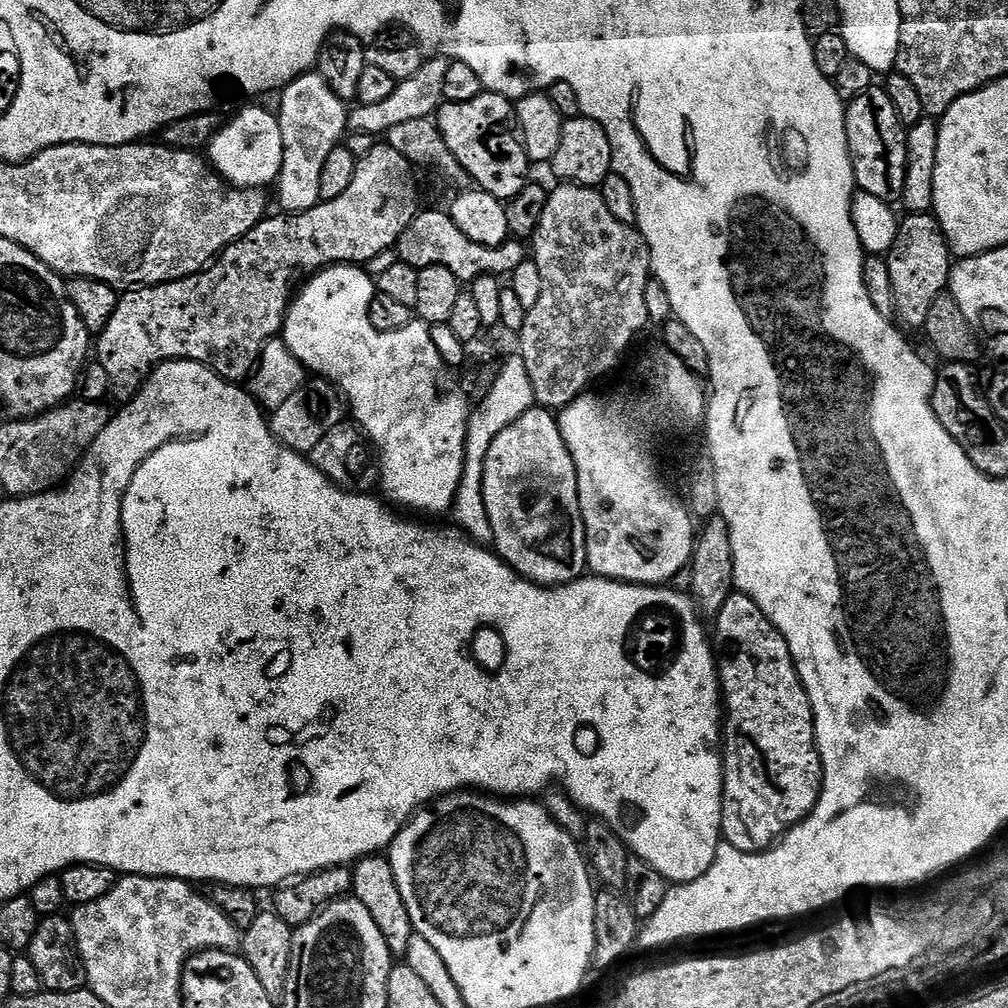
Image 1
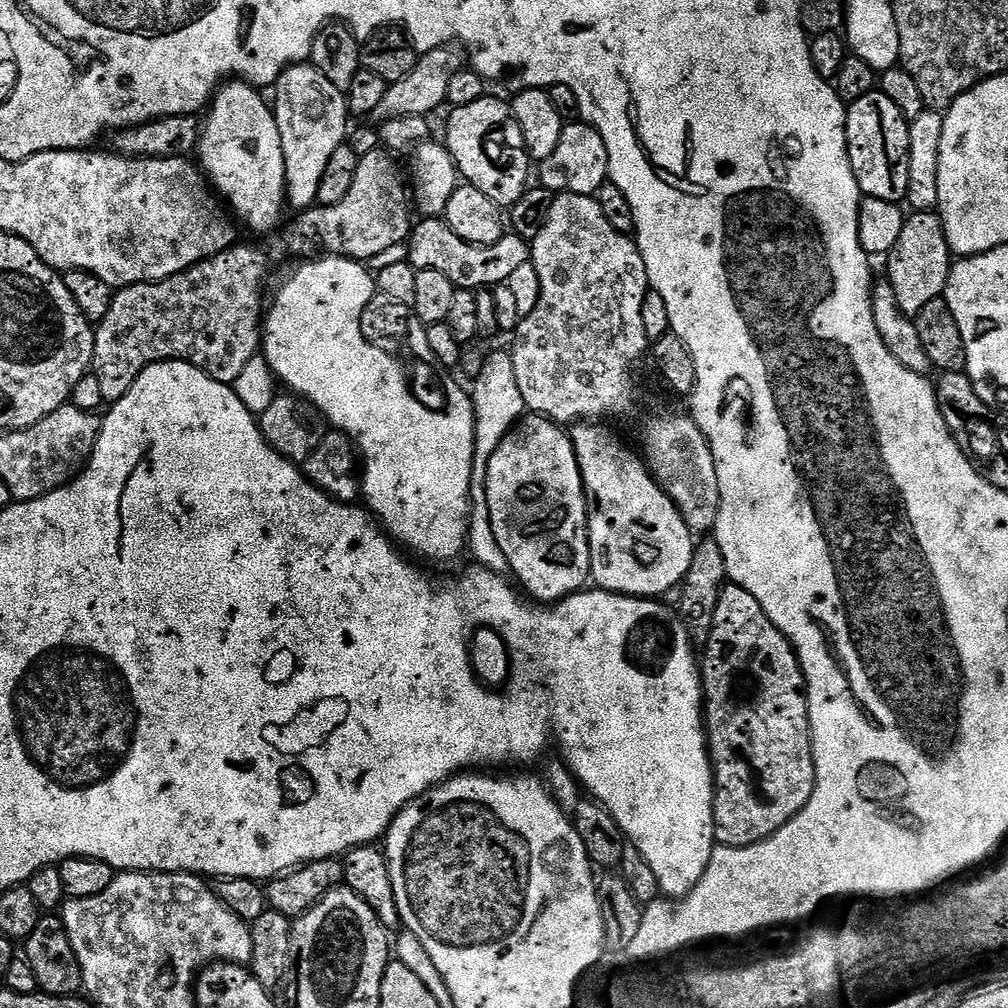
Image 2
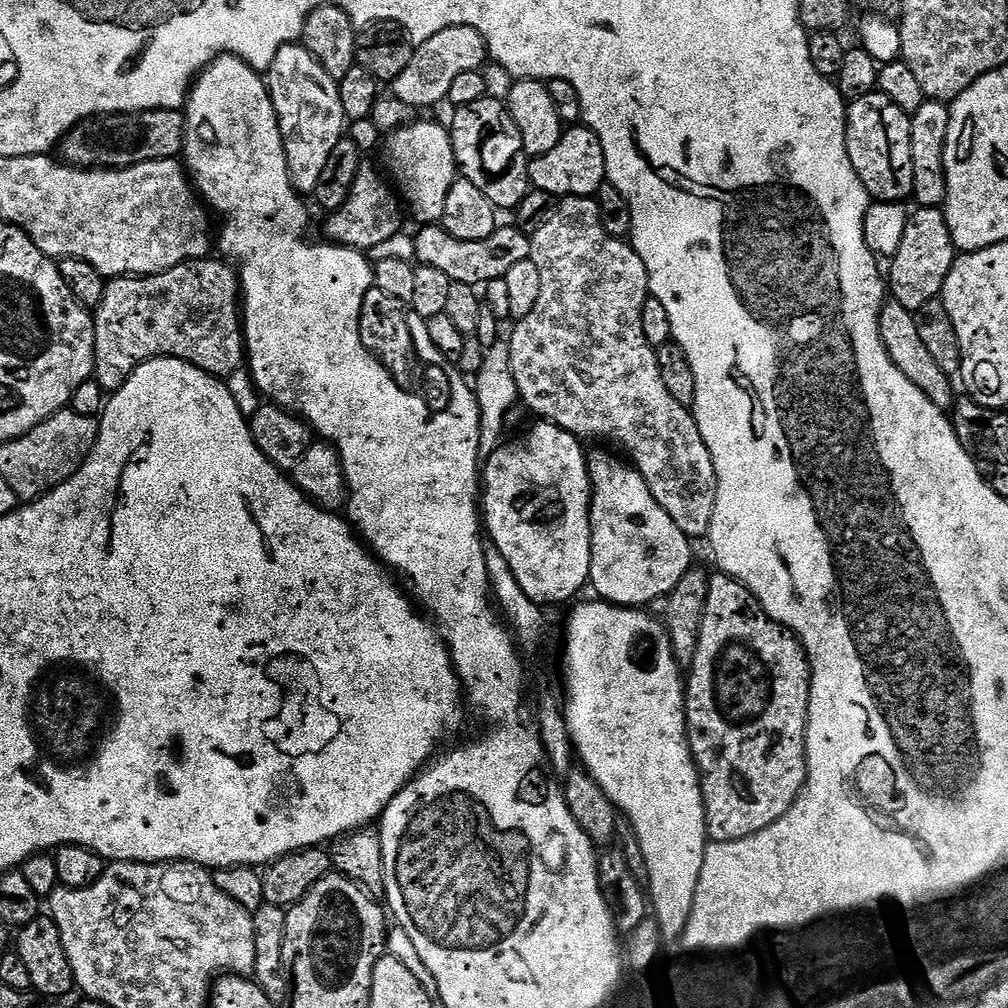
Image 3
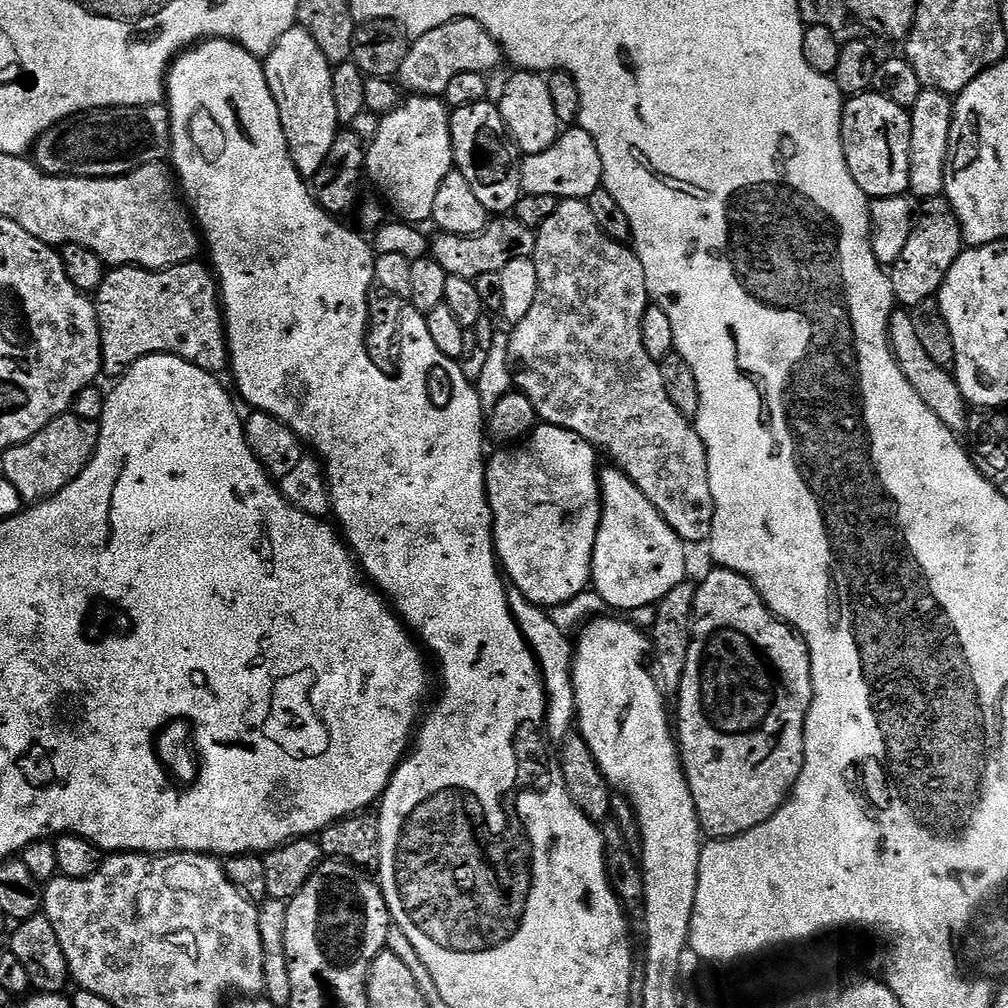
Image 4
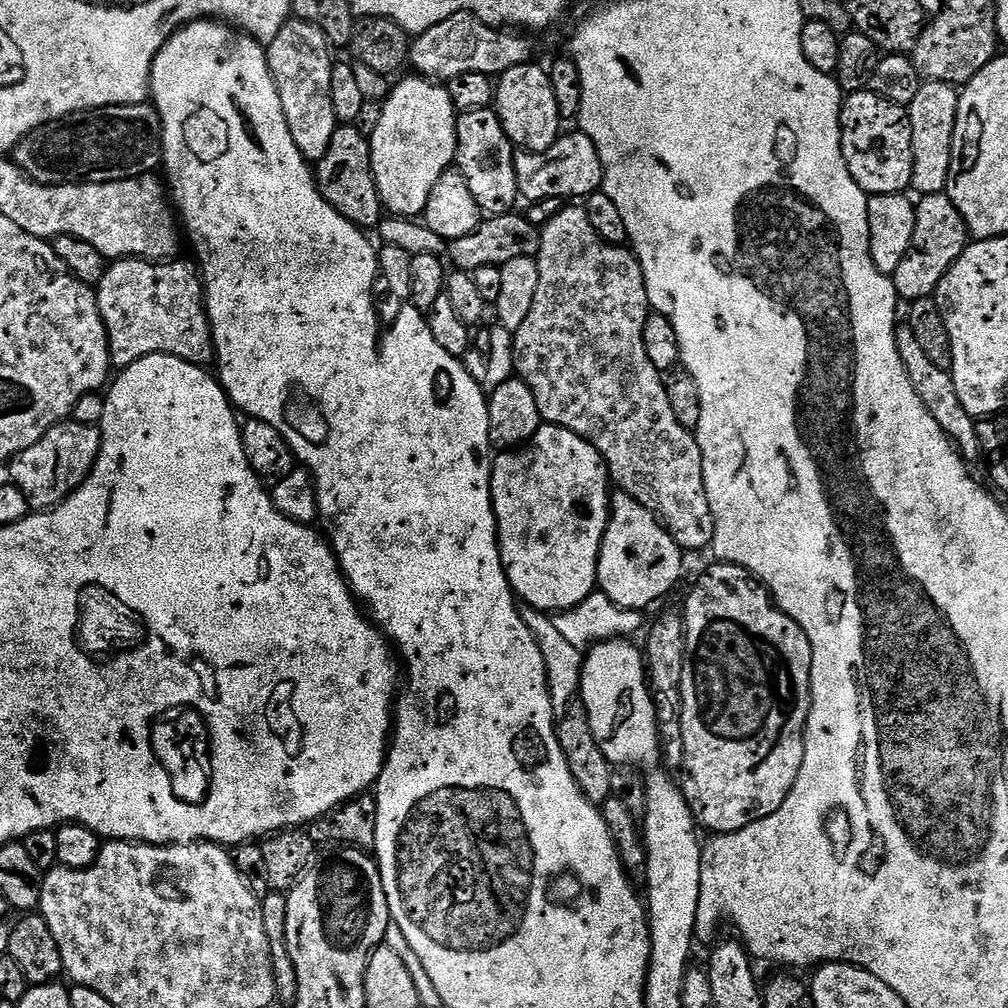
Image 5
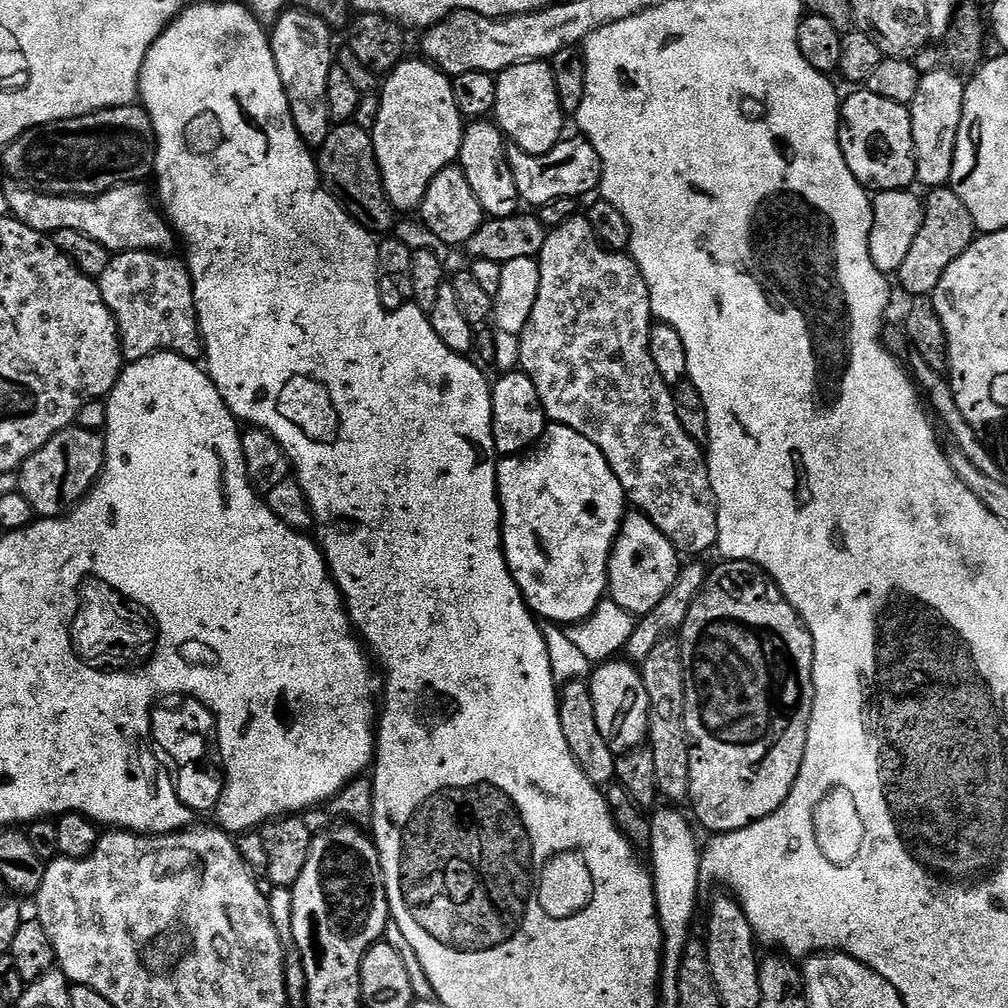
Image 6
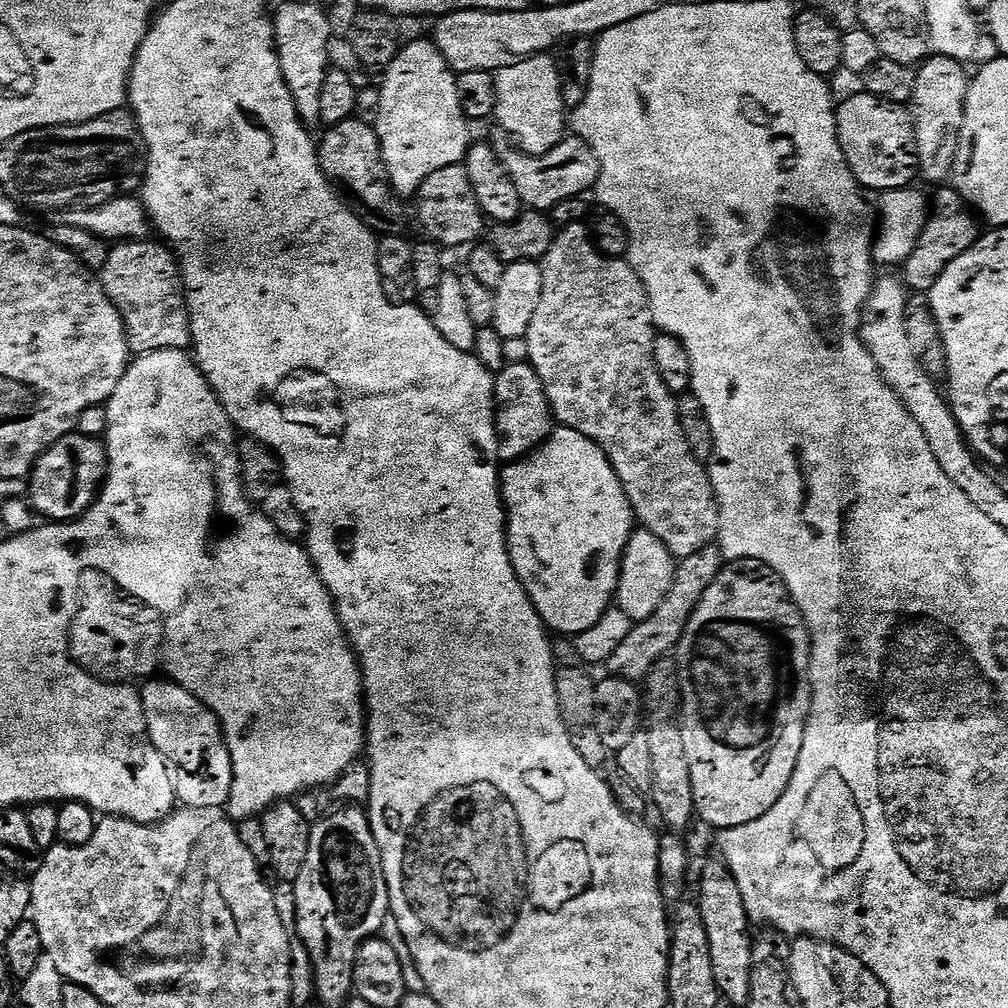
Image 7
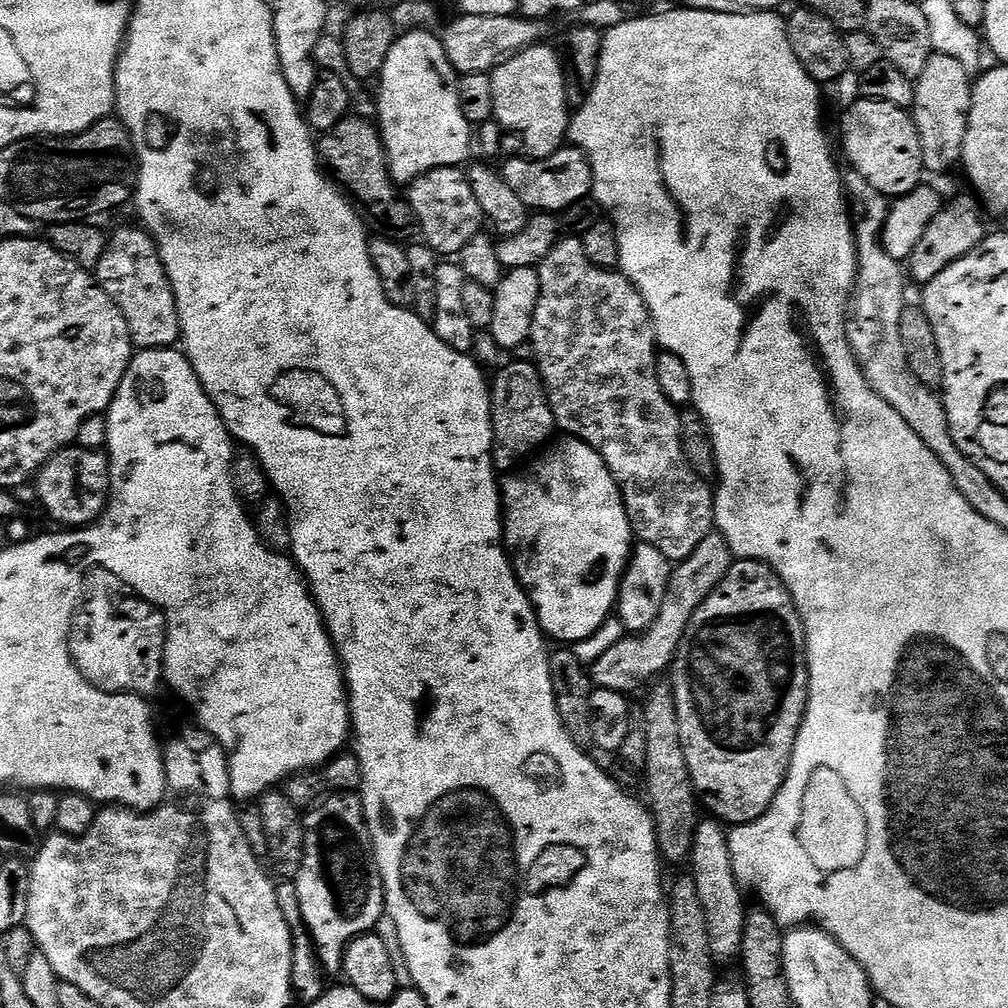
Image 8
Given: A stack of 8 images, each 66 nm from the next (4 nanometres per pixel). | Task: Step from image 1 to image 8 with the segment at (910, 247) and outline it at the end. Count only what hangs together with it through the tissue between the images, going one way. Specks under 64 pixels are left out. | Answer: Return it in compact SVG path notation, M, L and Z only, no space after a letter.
M972 194L956 196L949 204L948 201L941 203L938 214L934 214L930 226L926 226L926 234L922 234L918 246L914 246L914 254L910 254L906 261L907 275L911 279L913 276L918 282L917 285L923 286L934 278L938 278L938 274L942 274L942 270L946 270L946 266L958 262L958 258L970 254L970 250L974 250L983 242L986 235L985 213L982 208L982 213L980 213L979 207L981 208L981 205L978 203L977 197Z

